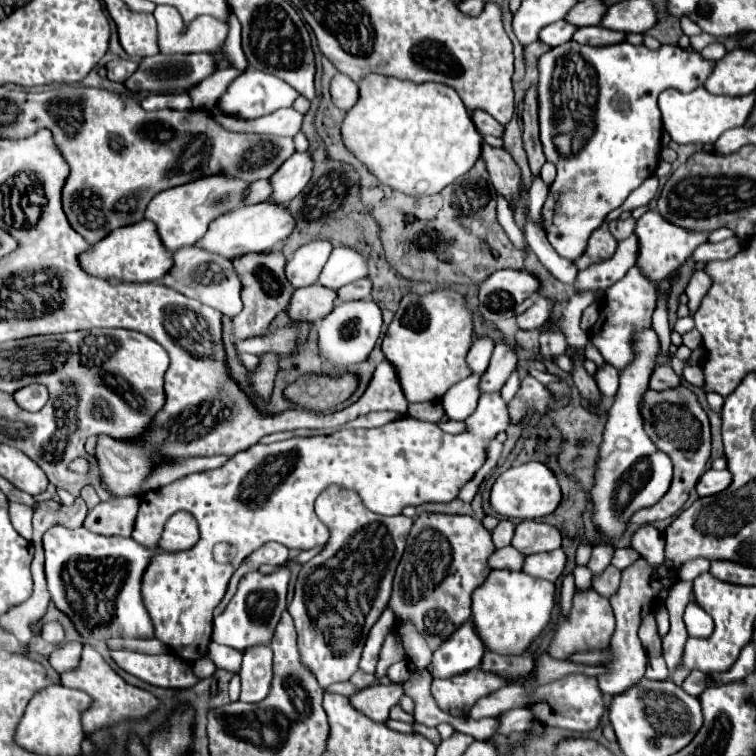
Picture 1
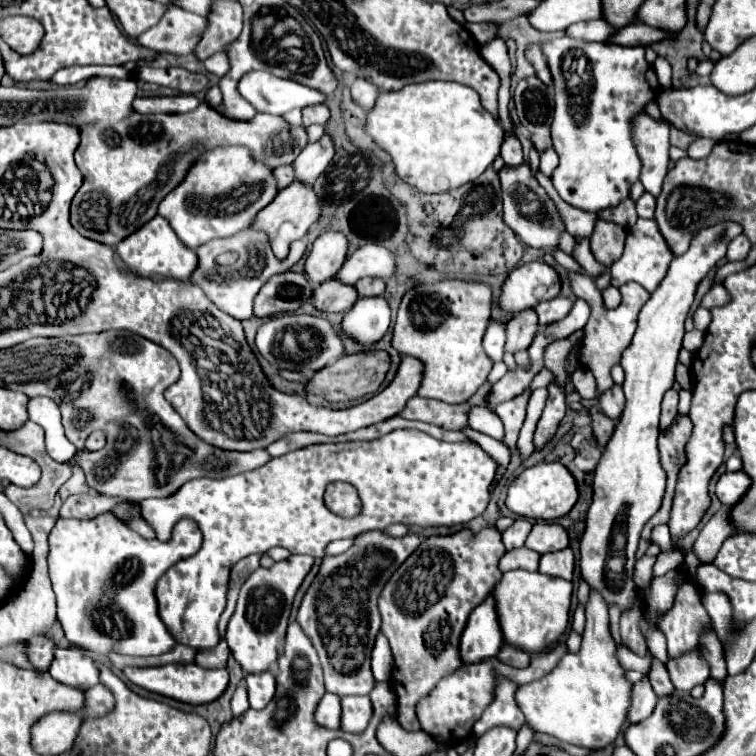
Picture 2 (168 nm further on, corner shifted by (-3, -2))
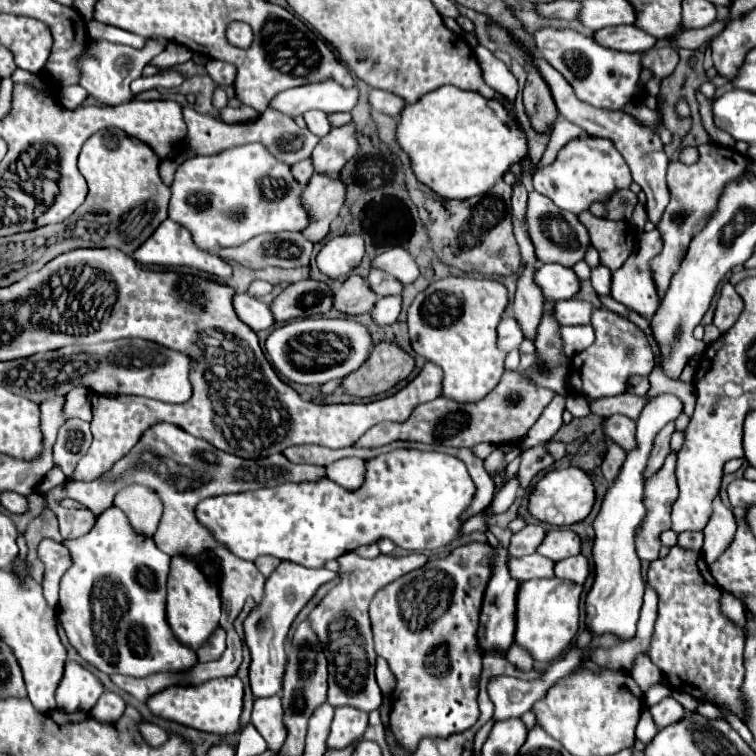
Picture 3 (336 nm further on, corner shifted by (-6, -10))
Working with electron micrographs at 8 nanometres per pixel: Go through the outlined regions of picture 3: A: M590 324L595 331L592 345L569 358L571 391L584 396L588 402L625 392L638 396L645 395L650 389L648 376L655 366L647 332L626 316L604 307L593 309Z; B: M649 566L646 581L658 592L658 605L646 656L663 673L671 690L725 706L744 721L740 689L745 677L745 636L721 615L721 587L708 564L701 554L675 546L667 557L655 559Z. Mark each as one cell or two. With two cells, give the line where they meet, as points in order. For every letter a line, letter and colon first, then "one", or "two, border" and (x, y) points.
A: two, border (647, 376), (636, 373), (632, 375), (626, 384), (627, 391)
B: one

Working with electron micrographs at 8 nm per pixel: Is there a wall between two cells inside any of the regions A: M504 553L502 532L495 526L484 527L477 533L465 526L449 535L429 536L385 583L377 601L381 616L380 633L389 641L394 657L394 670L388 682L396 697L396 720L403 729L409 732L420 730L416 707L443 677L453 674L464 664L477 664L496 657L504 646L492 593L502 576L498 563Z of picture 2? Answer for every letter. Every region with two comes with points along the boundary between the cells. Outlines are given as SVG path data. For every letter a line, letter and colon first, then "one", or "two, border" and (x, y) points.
A: two, border (491, 591), (471, 611), (465, 621), (464, 629), (459, 639), (458, 656), (464, 663)

